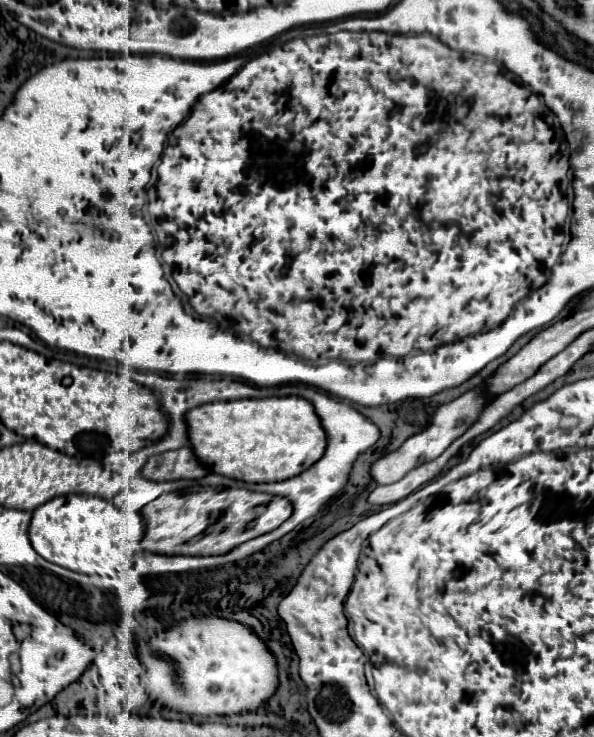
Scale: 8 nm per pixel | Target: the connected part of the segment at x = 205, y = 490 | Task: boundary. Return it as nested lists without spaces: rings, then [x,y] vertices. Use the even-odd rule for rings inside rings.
[[[194,485],[184,491],[166,493],[142,509],[146,533],[140,549],[162,555],[224,555],[232,547],[276,529],[292,512],[292,504],[285,497],[244,488]]]

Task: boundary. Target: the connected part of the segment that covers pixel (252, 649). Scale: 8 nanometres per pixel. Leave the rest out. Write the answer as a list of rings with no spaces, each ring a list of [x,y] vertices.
[[[220,617],[186,619],[160,637],[138,645],[136,657],[144,665],[142,681],[136,679],[132,653],[124,653],[124,639],[120,637],[112,655],[112,675],[100,675],[100,685],[110,697],[102,713],[116,715],[120,703],[126,711],[142,713],[146,701],[158,701],[170,709],[202,717],[230,715],[260,707],[278,687],[276,659],[266,645],[246,625]]]

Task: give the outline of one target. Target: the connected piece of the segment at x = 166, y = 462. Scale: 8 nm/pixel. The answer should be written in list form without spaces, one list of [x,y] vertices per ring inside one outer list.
[[[190,447],[180,451],[166,451],[164,455],[152,455],[142,467],[142,475],[150,481],[174,481],[174,479],[200,479],[208,471],[198,463]]]

